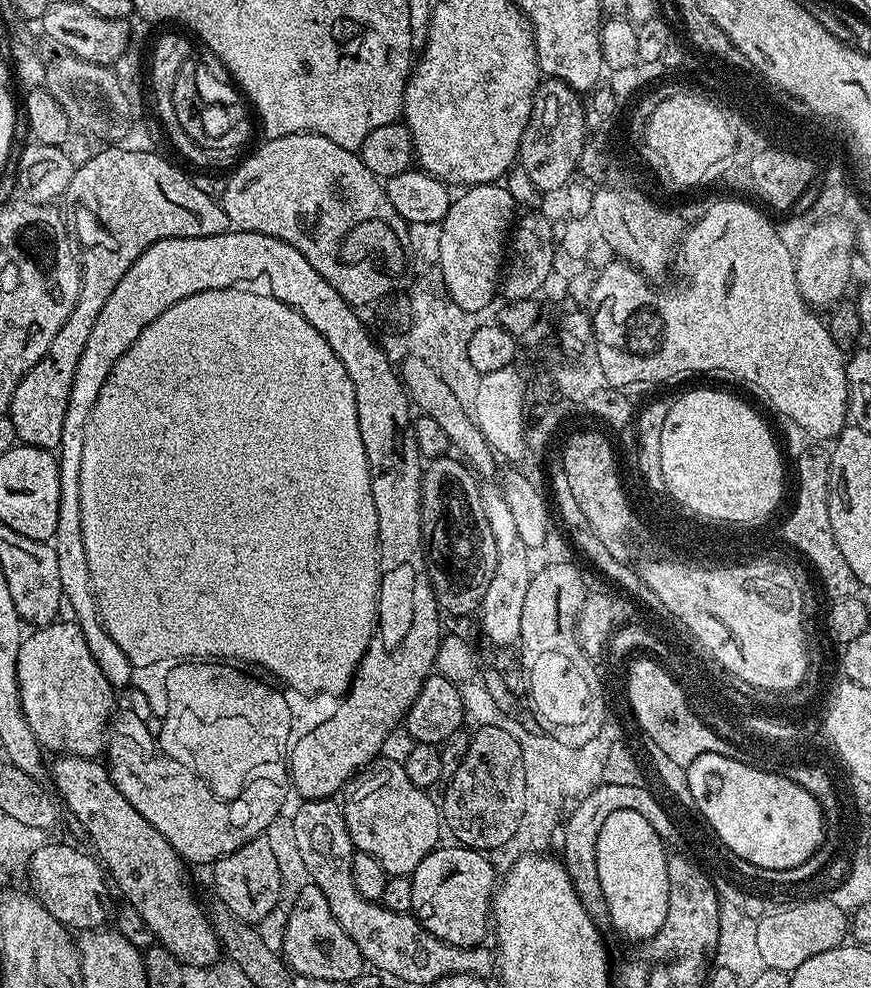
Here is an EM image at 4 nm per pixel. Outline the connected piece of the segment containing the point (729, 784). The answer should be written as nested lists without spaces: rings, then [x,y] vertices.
[[[717,750],[694,758],[688,772],[690,791],[706,820],[722,840],[740,858],[766,870],[784,871],[806,863],[819,853],[824,841],[825,818],[820,804],[800,783],[795,784],[776,773],[756,769],[754,765],[742,765],[735,755]]]

